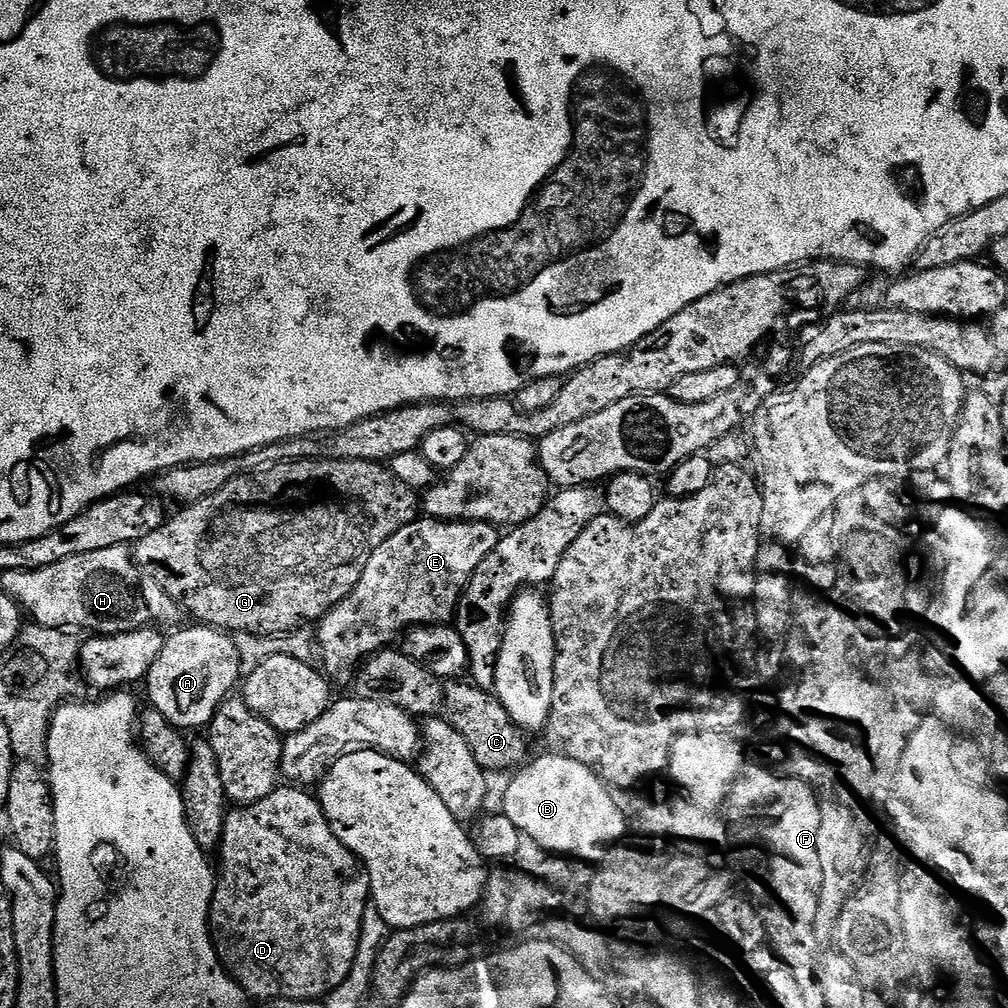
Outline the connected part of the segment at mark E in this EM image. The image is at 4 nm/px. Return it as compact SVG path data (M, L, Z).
M413 518L389 534L364 561L358 582L352 587L349 596L342 598L342 602L335 604L319 620L315 629L315 647L318 649L319 663L324 663L322 671L325 676L348 676L355 668L357 671L360 661L373 652L389 647L393 643L392 639L400 631L401 635L409 626L451 621L456 615L456 603L468 585L468 579L482 558L494 550L501 538L497 525L490 524L487 520L420 519Z

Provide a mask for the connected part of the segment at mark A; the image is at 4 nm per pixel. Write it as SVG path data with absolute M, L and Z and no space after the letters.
M192 624L190 626L192 627L180 630L172 636L170 634L165 639L163 649L155 658L146 677L151 707L156 708L171 725L181 730L207 727L221 702L235 689L234 684L239 683L242 672L237 648L227 633L211 625Z

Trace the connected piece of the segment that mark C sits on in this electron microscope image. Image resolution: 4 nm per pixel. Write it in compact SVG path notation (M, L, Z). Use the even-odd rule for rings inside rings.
M448 678L443 681L443 685L443 715L448 723L454 726L454 730L458 730L458 734L462 734L462 738L466 738L474 758L485 770L512 767L515 769L529 759L529 737L523 728L519 728L512 721L506 706L502 706L495 691L479 688L477 684L464 678Z

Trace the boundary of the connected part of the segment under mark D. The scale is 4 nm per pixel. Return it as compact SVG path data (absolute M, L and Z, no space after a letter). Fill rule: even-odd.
M277 786L272 792L260 800L253 801L252 804L233 807L225 817L224 833L218 849L220 868L218 864L218 879L212 895L212 909L208 912L208 927L212 934L212 942L216 945L216 957L220 959L228 975L248 993L249 997L256 999L257 996L261 1002L288 998L293 994L304 994L307 993L304 992L307 988L327 989L333 982L346 979L350 974L350 966L354 966L354 958L358 954L362 918L370 906L368 873L365 872L363 864L357 860L356 855L334 834L319 799L313 793L311 796L308 793L311 791L303 787L288 787L292 788Z

